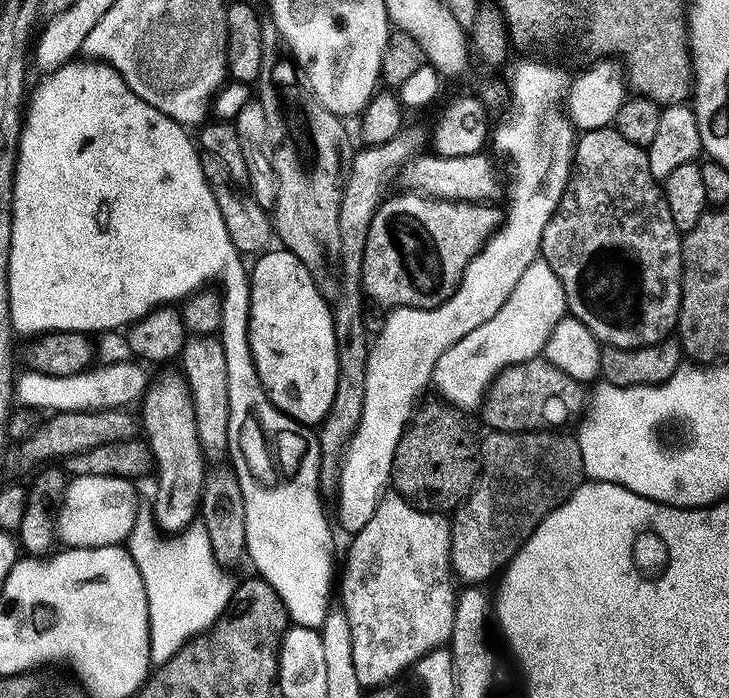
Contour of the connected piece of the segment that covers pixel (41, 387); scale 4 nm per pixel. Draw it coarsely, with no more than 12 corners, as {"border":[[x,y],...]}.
{"border":[[136,362],[77,376],[24,370],[14,396],[52,414],[127,409],[148,390]]}

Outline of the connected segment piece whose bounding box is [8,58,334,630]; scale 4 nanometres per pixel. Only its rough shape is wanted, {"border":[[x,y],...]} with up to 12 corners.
{"border":[[76,58],[31,89],[12,326],[124,330],[224,283],[255,575],[328,617],[320,438],[270,402],[185,125]]}

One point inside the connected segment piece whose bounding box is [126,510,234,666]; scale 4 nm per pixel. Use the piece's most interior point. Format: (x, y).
(188, 589)

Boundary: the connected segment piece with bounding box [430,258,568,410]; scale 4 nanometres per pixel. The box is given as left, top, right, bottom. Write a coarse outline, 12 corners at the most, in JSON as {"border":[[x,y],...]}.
{"border":[[537,258],[490,322],[454,342],[431,387],[479,409],[496,375],[535,360],[566,314]]}

